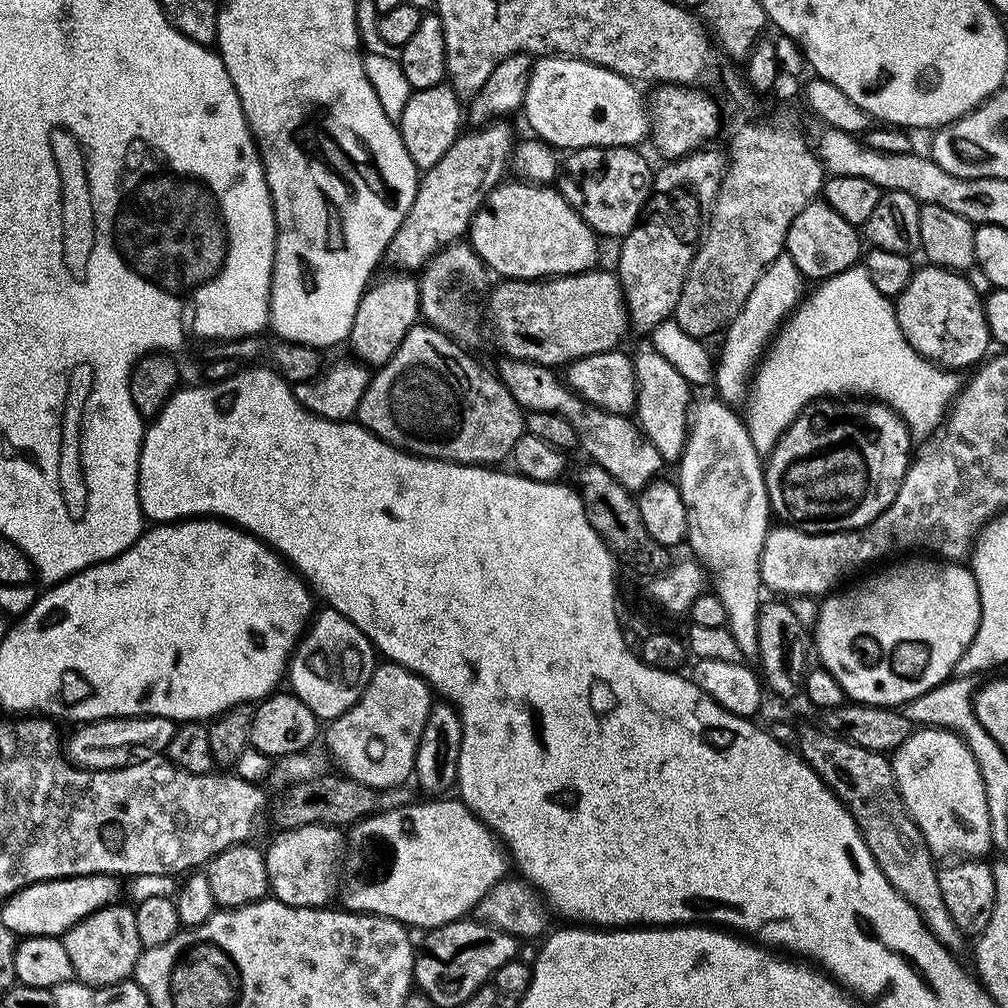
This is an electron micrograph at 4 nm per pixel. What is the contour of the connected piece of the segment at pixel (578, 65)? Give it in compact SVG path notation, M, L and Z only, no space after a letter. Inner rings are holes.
M541 56L532 65L522 116L528 119L532 127L531 135L556 150L636 146L640 139L649 135L647 107L642 96L640 100L640 92L636 88L639 87L633 81L589 60L573 60L570 56Z

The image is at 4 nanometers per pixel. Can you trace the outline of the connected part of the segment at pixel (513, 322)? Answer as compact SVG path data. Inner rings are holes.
M596 266L591 271L557 276L543 282L501 279L500 285L487 296L488 316L492 319L497 342L504 347L503 355L513 360L528 360L531 364L567 366L588 355L613 351L624 331L629 331L628 307L624 305L624 289L620 287L619 276L615 271L603 272L601 268Z

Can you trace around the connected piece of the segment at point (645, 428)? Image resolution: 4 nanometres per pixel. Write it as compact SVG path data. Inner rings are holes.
M646 348L633 357L636 380L635 413L638 426L665 463L674 464L684 452L690 427L691 386L676 368L653 348Z

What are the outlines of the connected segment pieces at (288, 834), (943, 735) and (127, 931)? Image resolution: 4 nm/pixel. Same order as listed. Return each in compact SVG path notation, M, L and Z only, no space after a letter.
M307 824L301 828L285 828L276 834L272 845L264 852L271 895L291 908L323 908L331 905L338 892L338 869L342 864L341 829L327 824Z
M921 727L902 742L900 748L890 756L895 784L900 792L905 810L912 816L921 831L933 857L950 856L946 858L980 858L983 852L991 849L991 816L987 805L986 786L978 763L975 762L964 740L955 731L947 728Z
M117 902L106 908L99 908L94 914L82 918L62 939L66 954L70 954L70 966L76 971L75 979L89 984L91 988L101 988L129 979L135 973L136 963L142 951L138 930L134 926L134 911L123 908Z

